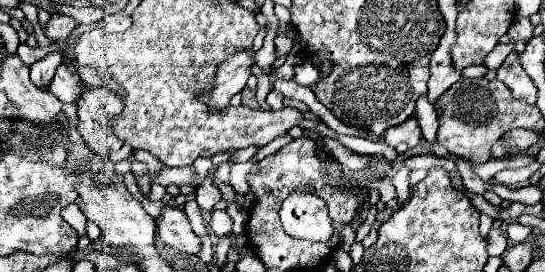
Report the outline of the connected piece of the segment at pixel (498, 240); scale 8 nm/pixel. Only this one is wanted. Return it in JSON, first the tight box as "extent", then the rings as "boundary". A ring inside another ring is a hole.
{"extent":[486,228,508,256],"boundary":[[[492,228],[490,234],[488,234],[488,238],[486,238],[486,244],[488,244],[486,250],[488,250],[489,256],[500,256],[500,254],[506,250],[508,240],[506,240],[506,236],[502,234],[502,230]]]}

